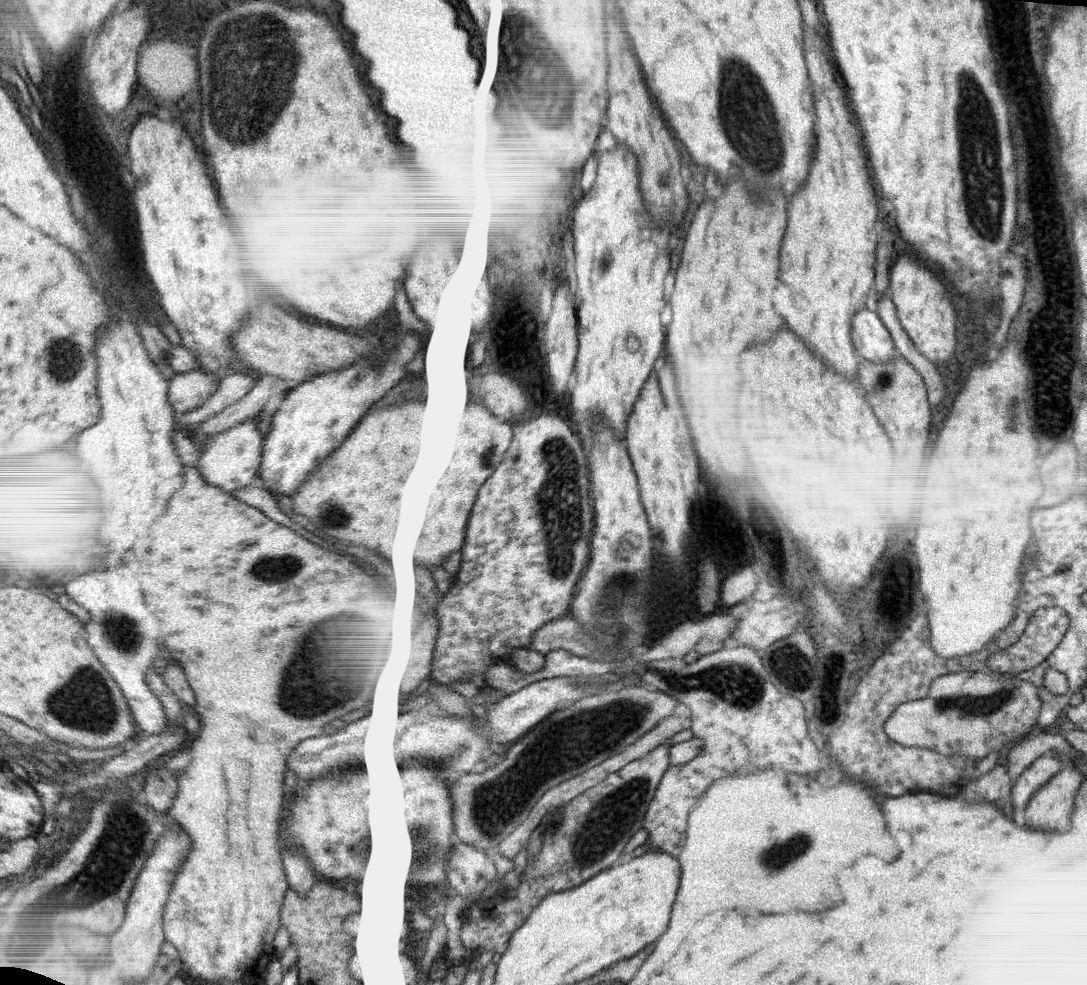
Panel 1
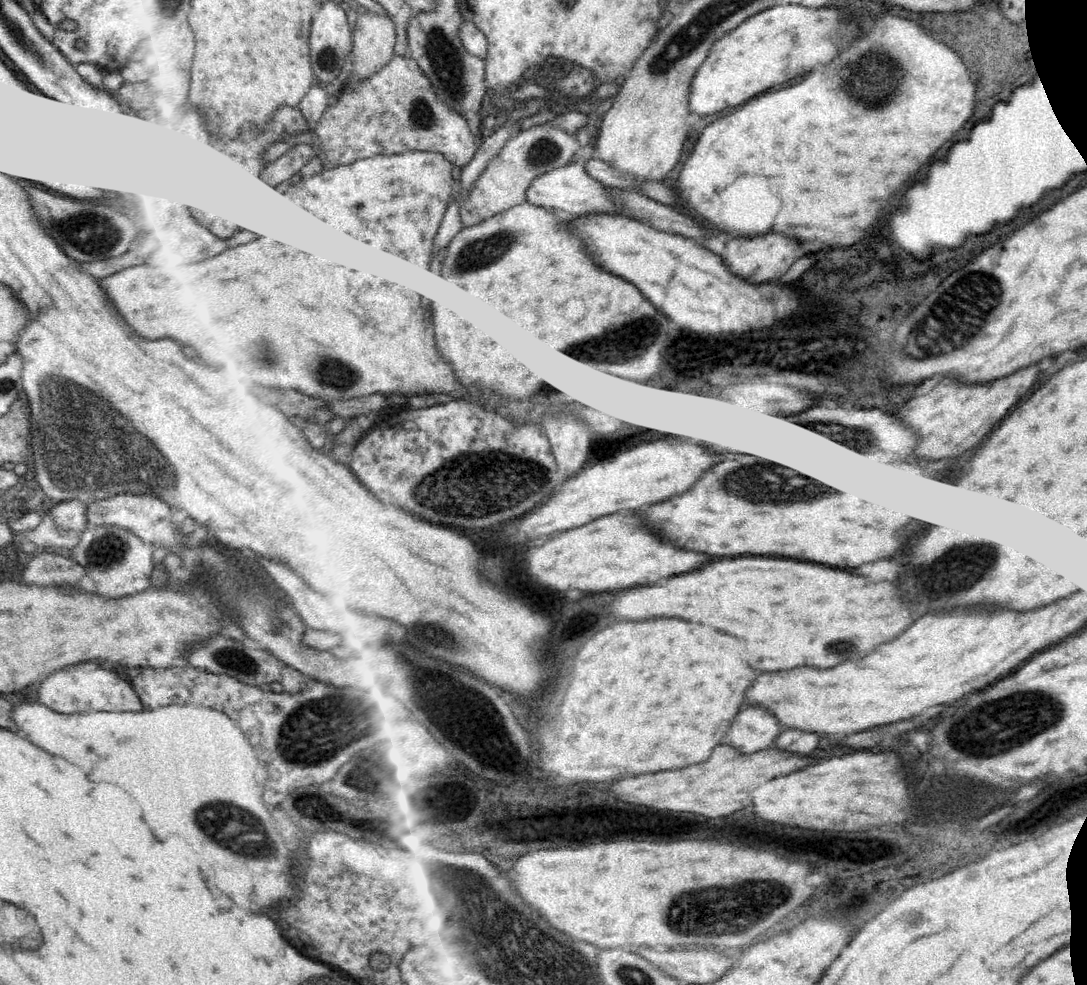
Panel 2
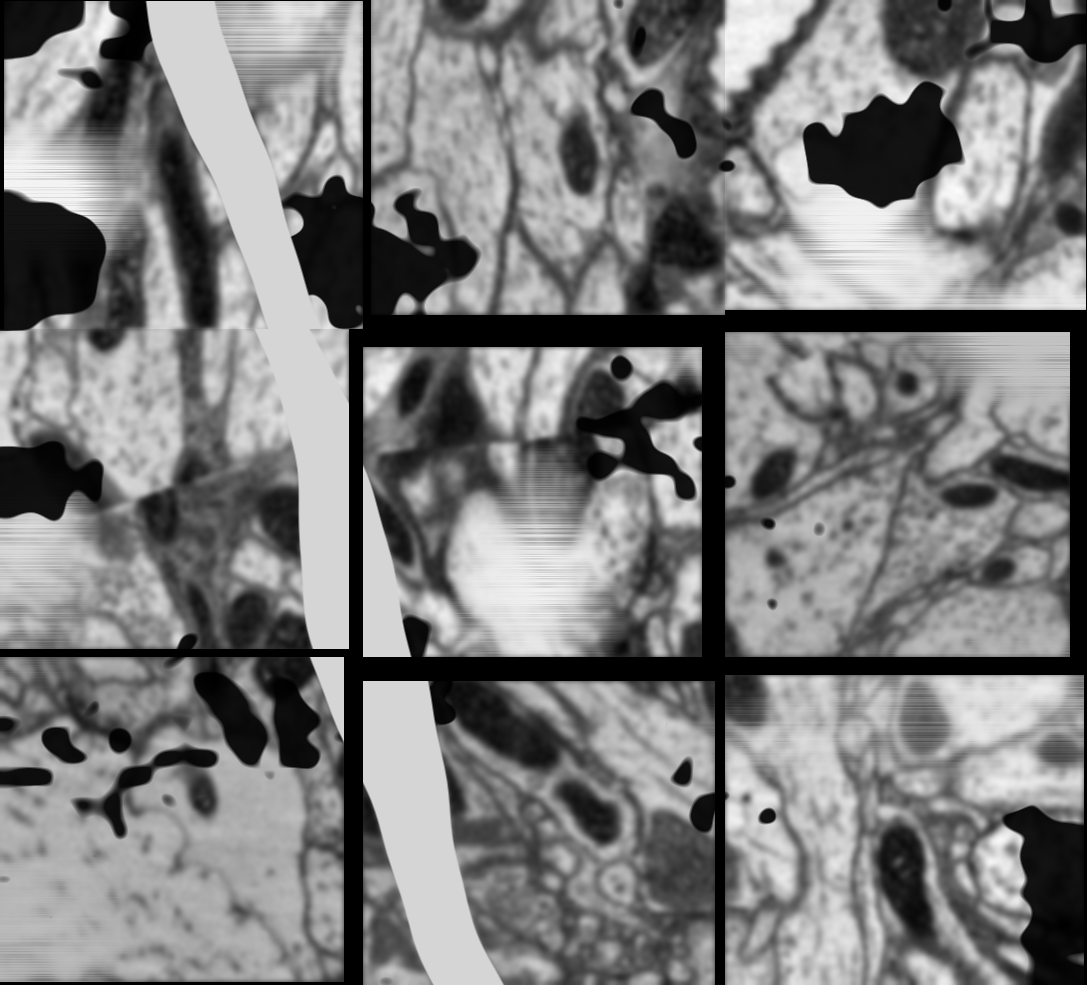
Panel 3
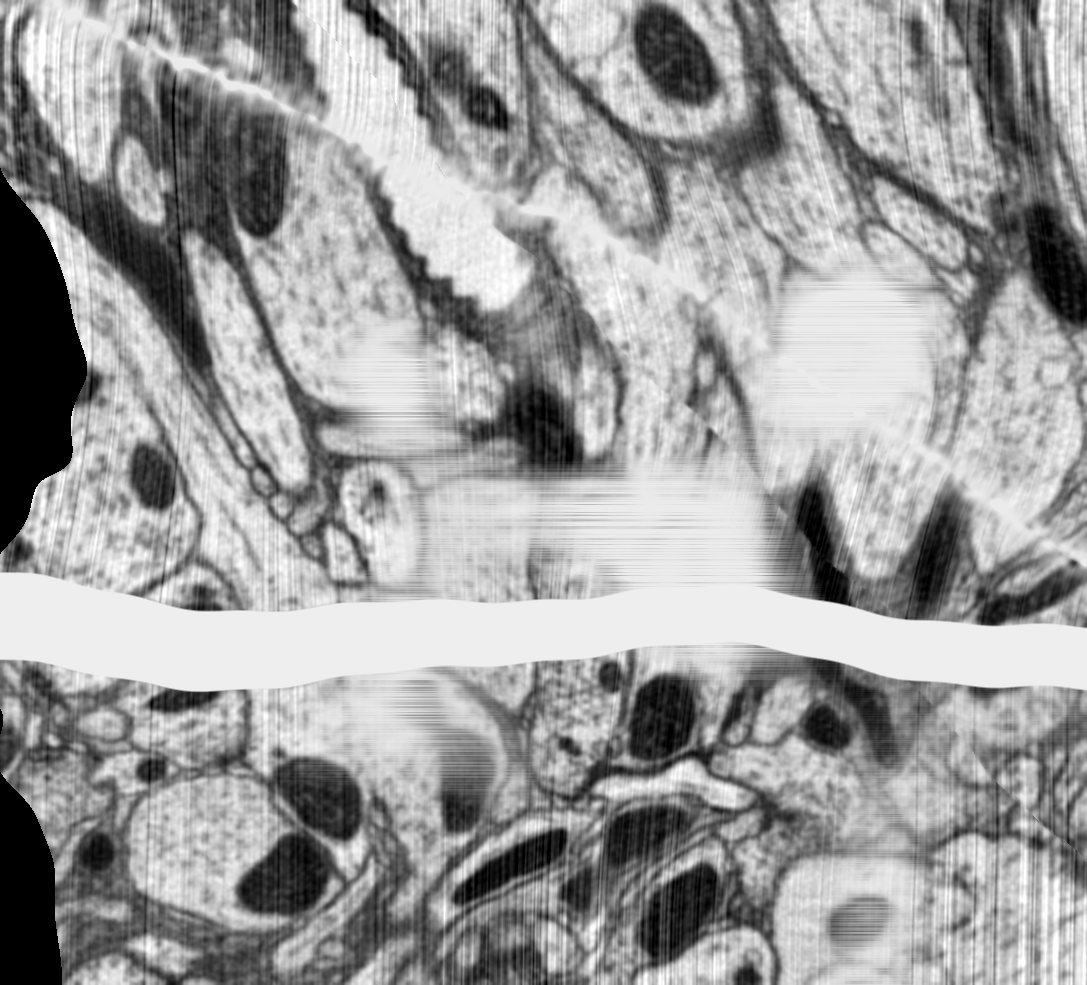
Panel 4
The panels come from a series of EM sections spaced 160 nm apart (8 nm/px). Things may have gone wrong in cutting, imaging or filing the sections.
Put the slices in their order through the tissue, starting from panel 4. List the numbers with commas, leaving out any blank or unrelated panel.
4, 1, 3, 2

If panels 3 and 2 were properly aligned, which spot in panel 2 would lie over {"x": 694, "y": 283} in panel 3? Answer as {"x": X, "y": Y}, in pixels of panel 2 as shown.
{"x": 636, "y": 363}

